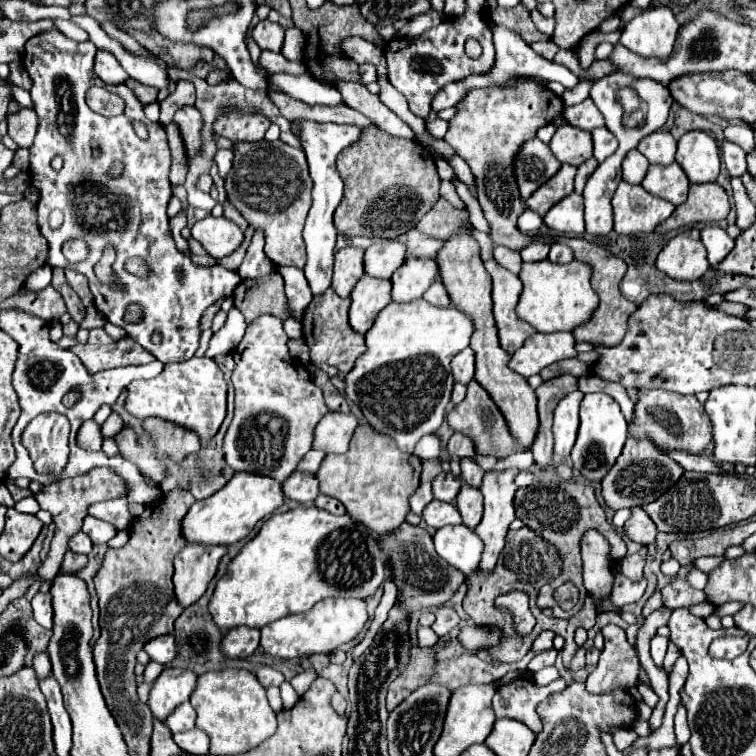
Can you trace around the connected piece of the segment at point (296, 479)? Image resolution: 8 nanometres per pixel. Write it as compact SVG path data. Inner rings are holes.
M292 473L282 483L282 491L286 499L292 499L298 503L312 503L318 497L318 481L314 475Z

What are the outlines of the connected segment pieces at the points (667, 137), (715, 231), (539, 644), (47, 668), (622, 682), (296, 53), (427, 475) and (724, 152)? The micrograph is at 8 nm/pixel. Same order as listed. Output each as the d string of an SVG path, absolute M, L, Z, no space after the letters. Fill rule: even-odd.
M656 131L638 143L638 151L652 165L670 165L674 163L676 139L668 131Z
M716 225L704 227L700 231L700 239L702 239L702 245L708 251L710 265L720 263L732 251L732 245L734 245L734 239L730 239L726 235L726 231L722 227L716 227Z
M542 631L532 645L532 651L540 653L540 651L546 651L546 649L552 649L552 639L554 639L554 631Z
M46 653L36 655L32 667L34 667L34 671L38 673L38 677L42 677L42 679L46 679L46 677L52 673L52 665L50 665L50 659L48 659Z
M618 625L602 627L604 651L596 669L586 680L590 693L602 695L614 689L628 689L638 679L638 657L636 649L626 641L626 633Z
M296 27L289 28L285 31L285 38L282 47L282 54L288 60L300 60L303 58L305 47L305 38L301 30Z
M430 459L422 463L422 481L434 481L442 473L440 459Z
M722 141L722 147L720 147L720 155L722 155L722 161L730 173L730 177L740 177L746 173L746 153L732 141Z

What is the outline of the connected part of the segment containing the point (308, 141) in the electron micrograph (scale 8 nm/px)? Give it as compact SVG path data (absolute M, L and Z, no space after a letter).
M298 121L300 123L300 141L304 145L304 153L308 157L310 177L314 181L312 187L312 207L304 225L304 243L308 261L304 267L306 279L310 283L312 295L322 295L330 287L332 277L332 257L336 243L336 229L332 225L332 215L342 199L342 179L336 171L336 155L350 143L358 141L360 127L356 125L338 125L338 123L314 123L314 121Z

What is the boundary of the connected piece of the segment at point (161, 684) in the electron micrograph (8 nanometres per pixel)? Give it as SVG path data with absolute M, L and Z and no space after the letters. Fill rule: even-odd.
M164 669L160 677L154 681L148 707L158 721L166 721L166 717L184 701L190 699L196 687L196 675L184 669Z

